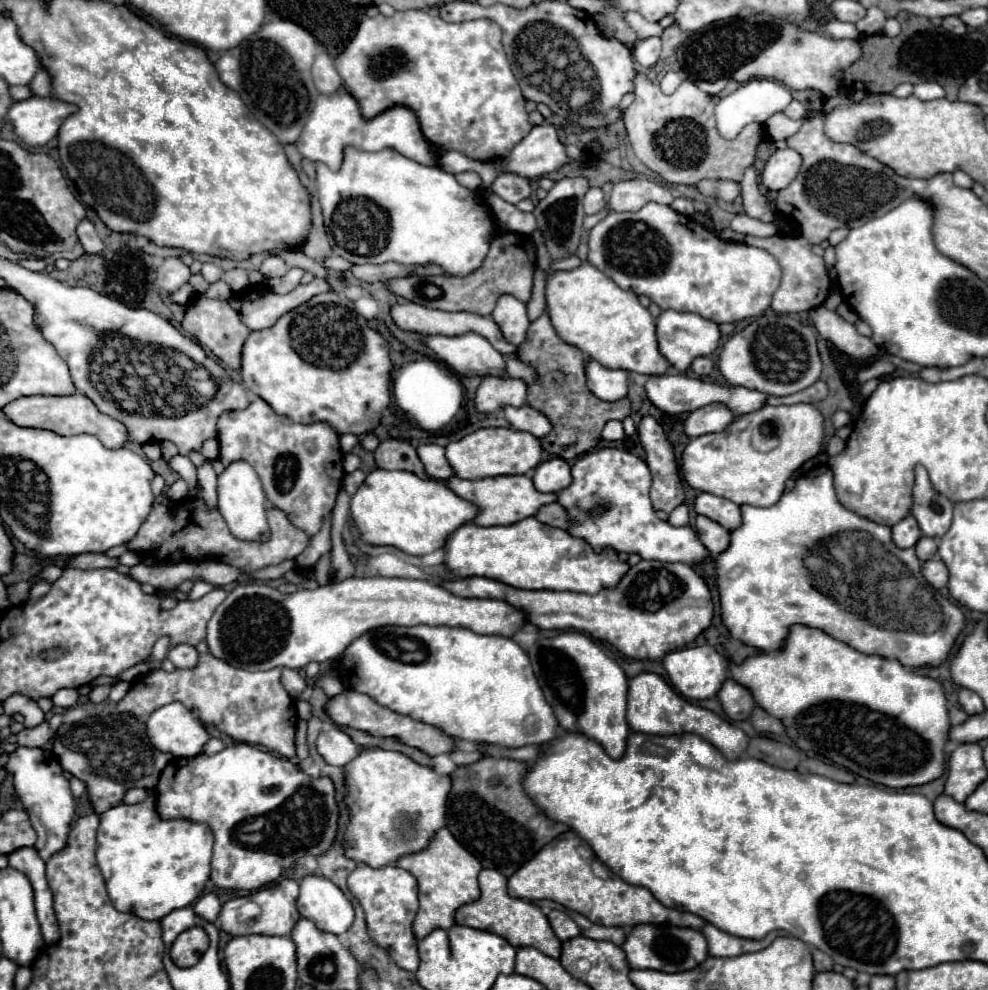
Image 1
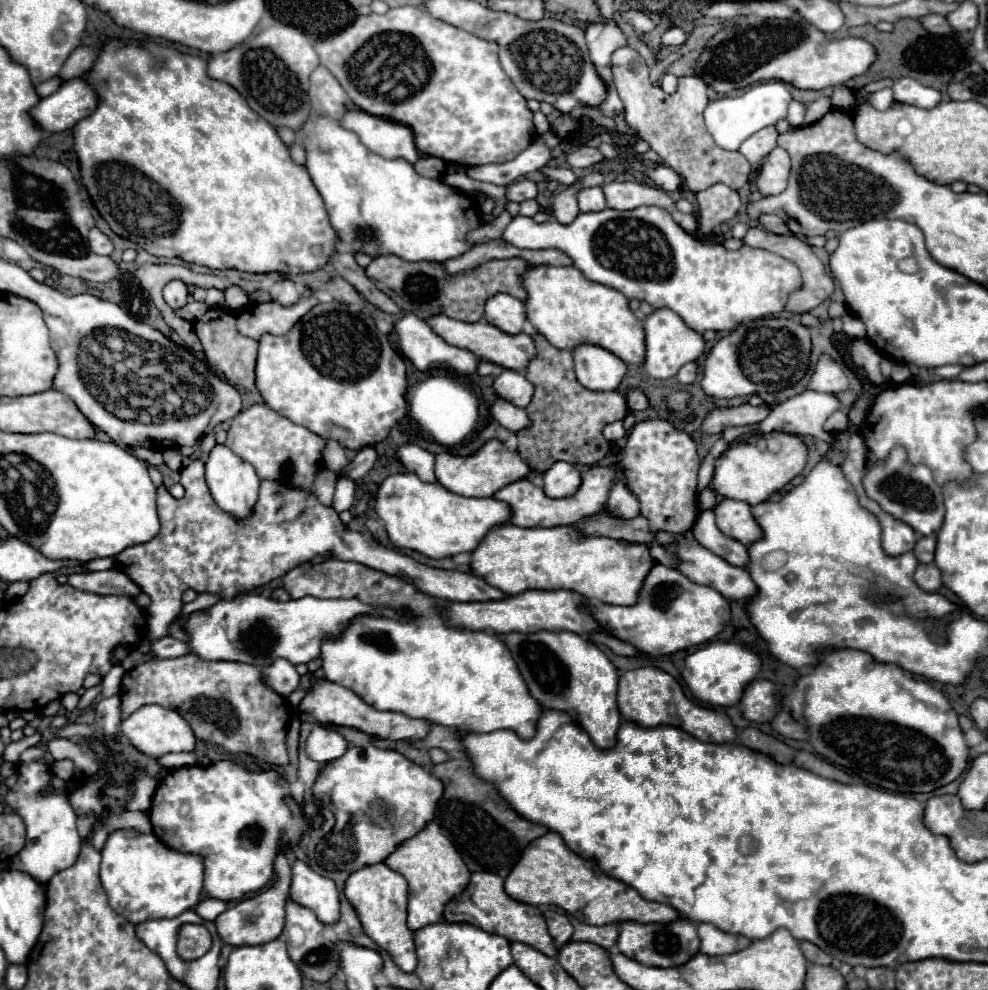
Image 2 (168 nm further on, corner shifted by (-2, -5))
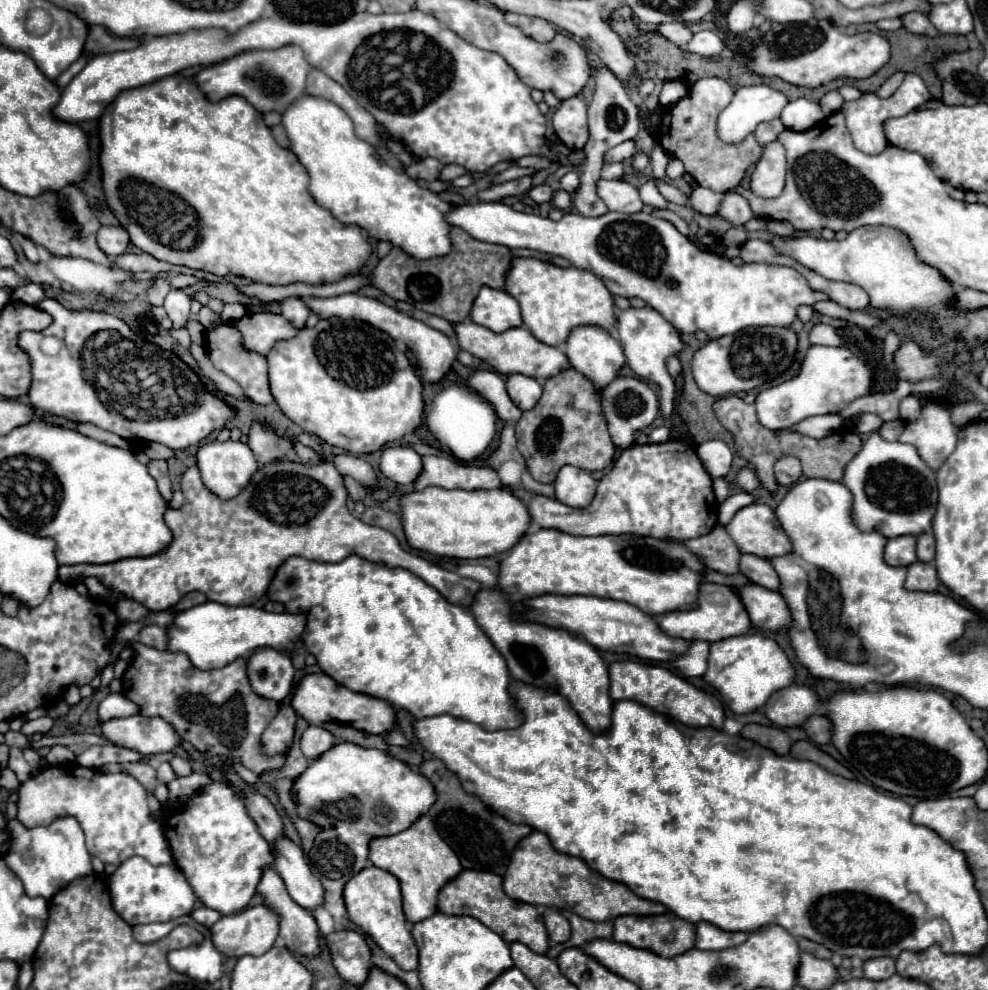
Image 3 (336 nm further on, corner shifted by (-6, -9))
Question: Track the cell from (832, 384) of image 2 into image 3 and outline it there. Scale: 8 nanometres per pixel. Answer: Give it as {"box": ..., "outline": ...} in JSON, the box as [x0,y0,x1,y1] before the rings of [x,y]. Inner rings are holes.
{"box":[757,345,871,429],"outline":[[[811,345],[805,353],[805,359],[799,367],[799,373],[775,387],[769,387],[757,395],[757,417],[759,423],[767,429],[787,429],[801,423],[813,415],[827,415],[839,413],[843,405],[865,397],[871,389],[871,369],[855,357],[845,347],[825,347],[825,345]]]}

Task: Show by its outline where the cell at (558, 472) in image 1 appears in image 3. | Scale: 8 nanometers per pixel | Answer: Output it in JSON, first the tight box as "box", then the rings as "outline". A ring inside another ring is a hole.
{"box":[555,465,597,507],"outline":[[[565,465],[555,479],[555,499],[569,507],[587,507],[597,489],[597,481],[589,471],[583,471],[573,465]]]}

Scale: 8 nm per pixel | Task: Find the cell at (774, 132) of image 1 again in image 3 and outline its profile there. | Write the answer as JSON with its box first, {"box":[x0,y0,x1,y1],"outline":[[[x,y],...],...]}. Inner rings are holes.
{"box":[819,91,843,115],"outline":[[[829,91],[829,93],[823,95],[823,99],[821,99],[819,103],[821,103],[825,115],[833,115],[833,113],[837,113],[837,111],[841,109],[841,105],[843,105],[843,97],[839,95],[839,91]]]}

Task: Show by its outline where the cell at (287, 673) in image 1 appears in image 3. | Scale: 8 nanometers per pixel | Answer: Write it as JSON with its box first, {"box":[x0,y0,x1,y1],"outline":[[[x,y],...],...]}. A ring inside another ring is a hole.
{"box":[247,647,293,701],"outline":[[[263,647],[255,649],[247,657],[247,677],[251,689],[261,697],[283,701],[293,687],[293,663],[289,657],[281,655],[281,651]]]}

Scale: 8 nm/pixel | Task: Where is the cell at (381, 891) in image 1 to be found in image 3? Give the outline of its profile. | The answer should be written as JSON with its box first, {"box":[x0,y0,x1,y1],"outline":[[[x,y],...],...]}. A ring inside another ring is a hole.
{"box":[343,867,417,969],"outline":[[[367,867],[347,881],[343,899],[349,919],[361,929],[361,933],[369,935],[401,969],[417,969],[417,947],[411,937],[411,927],[401,909],[401,887],[397,877],[379,867]]]}

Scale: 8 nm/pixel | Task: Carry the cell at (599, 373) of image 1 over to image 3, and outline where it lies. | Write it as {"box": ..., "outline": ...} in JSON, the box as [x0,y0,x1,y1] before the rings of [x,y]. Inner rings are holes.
{"box":[563,325,625,387],"outline":[[[581,325],[581,327],[575,327],[569,333],[563,349],[565,349],[565,355],[569,357],[573,369],[579,371],[579,373],[583,373],[597,387],[609,385],[617,377],[619,369],[625,365],[625,355],[623,355],[621,343],[607,329],[597,327],[597,325]]]}

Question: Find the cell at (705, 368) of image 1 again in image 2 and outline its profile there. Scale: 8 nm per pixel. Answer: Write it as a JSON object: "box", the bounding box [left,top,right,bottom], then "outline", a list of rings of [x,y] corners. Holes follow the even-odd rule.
{"box":[677,363,699,383],"outline":[[[687,363],[687,365],[683,365],[681,369],[679,369],[679,373],[677,373],[677,379],[679,379],[679,383],[693,383],[695,379],[697,379],[697,371],[699,371],[699,367],[697,367],[697,363]]]}

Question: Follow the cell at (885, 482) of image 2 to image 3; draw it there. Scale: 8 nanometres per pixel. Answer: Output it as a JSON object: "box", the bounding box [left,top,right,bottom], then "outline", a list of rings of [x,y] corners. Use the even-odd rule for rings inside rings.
{"box":[843,433,937,539],"outline":[[[871,433],[861,451],[845,465],[843,483],[853,493],[853,507],[851,519],[863,531],[877,531],[883,533],[887,539],[899,535],[921,535],[931,529],[931,519],[937,509],[937,485],[935,485],[935,471],[919,457],[917,449],[909,443],[889,443],[879,433]]]}

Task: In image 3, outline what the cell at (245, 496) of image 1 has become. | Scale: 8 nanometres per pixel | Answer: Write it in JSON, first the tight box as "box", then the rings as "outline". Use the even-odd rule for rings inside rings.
{"box":[197,441,257,499],"outline":[[[209,441],[199,447],[197,451],[197,467],[201,473],[201,479],[209,491],[219,495],[221,499],[235,497],[251,479],[251,475],[257,471],[257,461],[247,443],[243,441]]]}

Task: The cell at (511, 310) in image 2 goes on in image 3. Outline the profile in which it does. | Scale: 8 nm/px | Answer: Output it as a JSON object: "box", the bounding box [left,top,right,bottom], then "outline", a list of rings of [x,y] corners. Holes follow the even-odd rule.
{"box":[471,287,521,333],"outline":[[[483,287],[473,301],[471,321],[483,325],[495,333],[503,333],[511,327],[521,327],[521,309],[519,303],[505,293],[503,289]]]}

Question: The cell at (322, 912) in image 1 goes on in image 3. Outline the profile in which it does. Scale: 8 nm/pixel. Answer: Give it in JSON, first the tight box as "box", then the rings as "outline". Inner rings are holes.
{"box":[273,837,323,909],"outline":[[[279,837],[273,849],[273,867],[281,875],[291,899],[305,909],[317,909],[323,905],[323,885],[311,873],[307,859],[299,845],[289,837]]]}

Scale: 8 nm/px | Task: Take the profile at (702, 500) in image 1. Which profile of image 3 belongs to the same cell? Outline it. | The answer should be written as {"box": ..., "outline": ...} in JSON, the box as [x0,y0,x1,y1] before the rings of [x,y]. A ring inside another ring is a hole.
{"box":[727,503,793,559],"outline":[[[751,503],[739,509],[727,525],[727,533],[741,553],[773,559],[793,551],[791,539],[779,525],[775,511],[763,503]]]}

